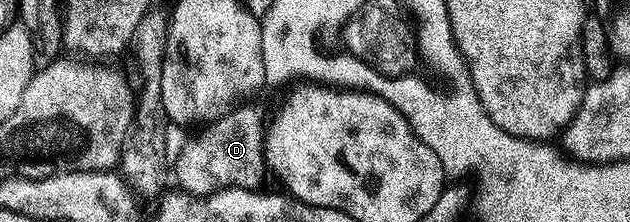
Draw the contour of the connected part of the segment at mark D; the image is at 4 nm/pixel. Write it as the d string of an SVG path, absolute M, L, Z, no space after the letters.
M250 105L236 107L231 113L215 122L202 126L194 139L189 139L177 155L177 164L172 164L171 171L177 174L176 186L191 195L208 195L210 191L222 191L224 187L247 187L257 189L261 184L263 172L263 119Z

